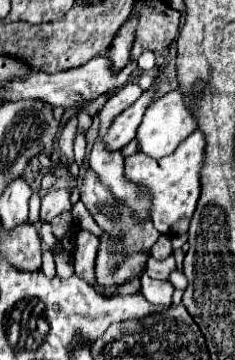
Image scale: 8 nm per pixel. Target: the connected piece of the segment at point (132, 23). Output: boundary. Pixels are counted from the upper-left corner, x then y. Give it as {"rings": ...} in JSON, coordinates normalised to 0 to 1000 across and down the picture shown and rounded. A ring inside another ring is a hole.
{"rings":[[[536,56],[477,111],[477,144],[460,161],[477,167],[485,194],[528,189],[536,172],[553,167],[553,133],[570,117],[570,78],[579,78],[579,56]]]}

